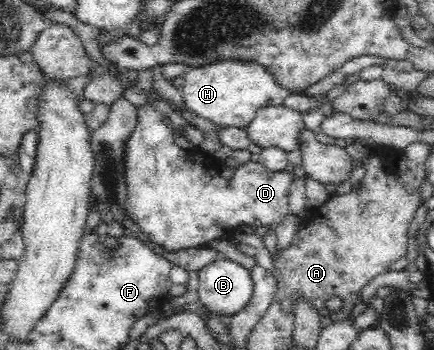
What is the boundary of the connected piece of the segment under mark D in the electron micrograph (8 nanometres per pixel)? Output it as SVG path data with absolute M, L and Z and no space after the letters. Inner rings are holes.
M142 107L138 111L138 123L127 137L123 147L123 173L126 174L127 209L131 221L139 231L146 234L150 243L159 244L166 253L176 253L190 247L204 247L208 242L232 238L239 225L250 225L255 229L282 221L290 215L290 185L293 174L286 171L268 171L260 162L249 161L235 168L233 179L210 175L204 165L192 161L186 150L176 147L172 131L168 129L168 119L160 117L152 107Z

